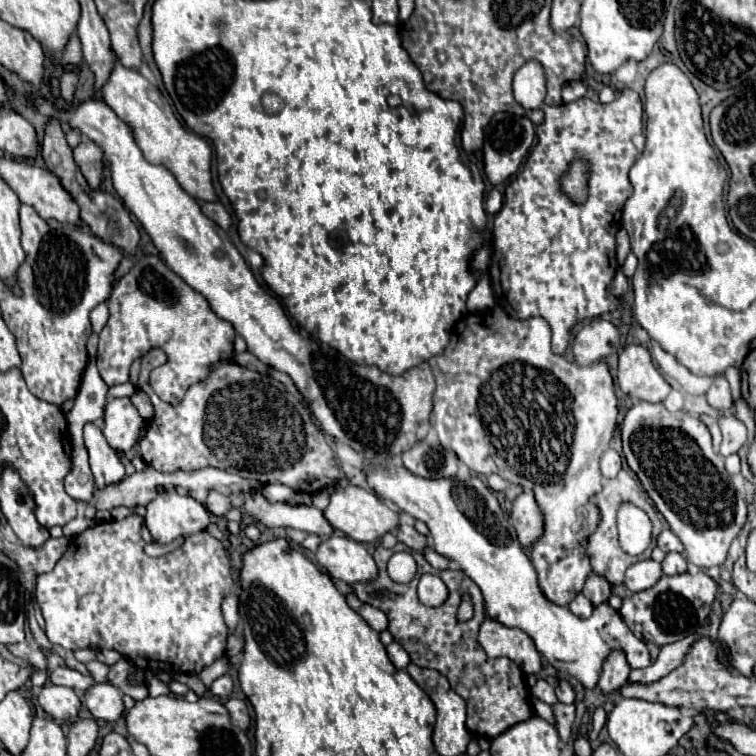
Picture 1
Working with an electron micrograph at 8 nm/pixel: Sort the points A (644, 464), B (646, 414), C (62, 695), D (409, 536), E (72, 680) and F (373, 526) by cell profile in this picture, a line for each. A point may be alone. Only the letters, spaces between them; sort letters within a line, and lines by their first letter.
A B
C
D
E
F

